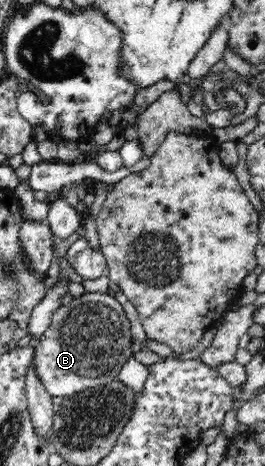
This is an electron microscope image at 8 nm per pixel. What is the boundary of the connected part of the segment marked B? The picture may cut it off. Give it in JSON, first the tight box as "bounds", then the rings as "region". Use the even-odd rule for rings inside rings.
{"bounds":[32,292,136,397],"region":[[[86,292],[67,305],[62,304],[38,340],[32,361],[51,397],[69,397],[118,379],[120,370],[133,356],[132,344],[136,339],[130,327],[124,307],[112,294]]]}

